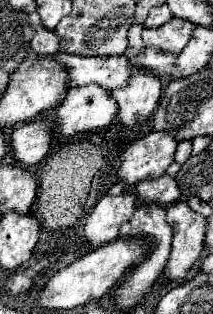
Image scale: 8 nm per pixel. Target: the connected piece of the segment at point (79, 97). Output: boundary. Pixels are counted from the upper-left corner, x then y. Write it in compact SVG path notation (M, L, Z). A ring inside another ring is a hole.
M96 84L82 88L70 88L62 106L56 108L56 134L72 136L76 132L88 132L104 128L116 120L118 104L110 90Z

